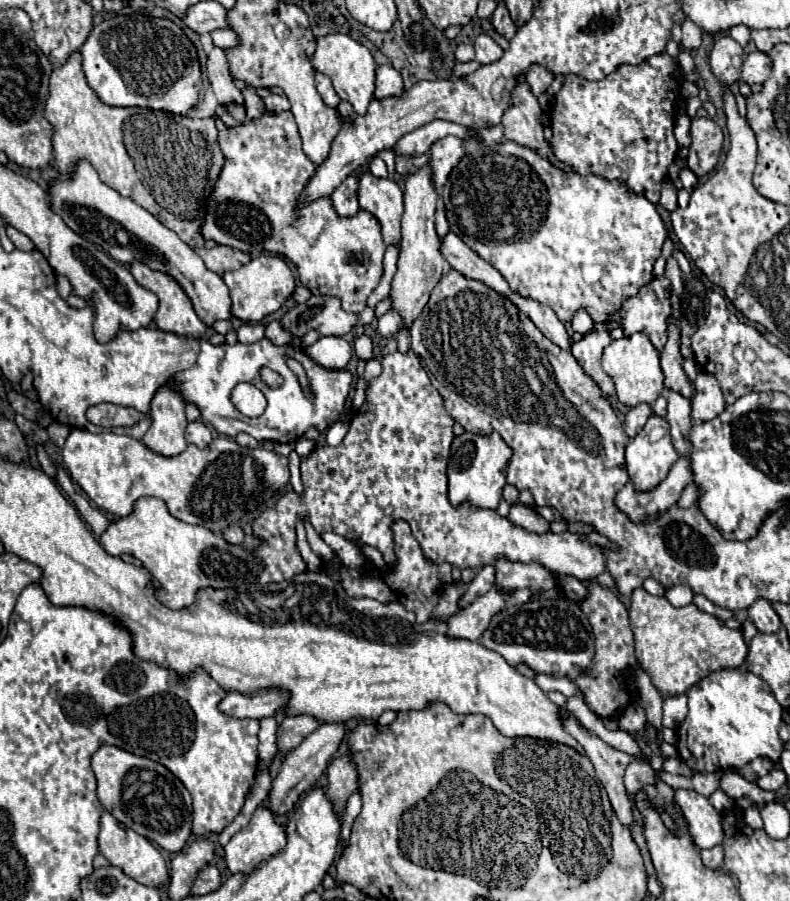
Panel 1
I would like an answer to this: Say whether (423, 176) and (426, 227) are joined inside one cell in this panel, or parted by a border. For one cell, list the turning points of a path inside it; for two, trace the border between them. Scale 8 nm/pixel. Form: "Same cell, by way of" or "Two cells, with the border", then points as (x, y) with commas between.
Same cell, by way of (415, 222)

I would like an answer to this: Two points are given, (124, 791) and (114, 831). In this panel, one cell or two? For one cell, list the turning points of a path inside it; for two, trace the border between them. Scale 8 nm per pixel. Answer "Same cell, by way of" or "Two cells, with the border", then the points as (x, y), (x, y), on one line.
Two cells, with the border (103, 809), (109, 810), (118, 822), (145, 836), (150, 842), (155, 843), (159, 847)

